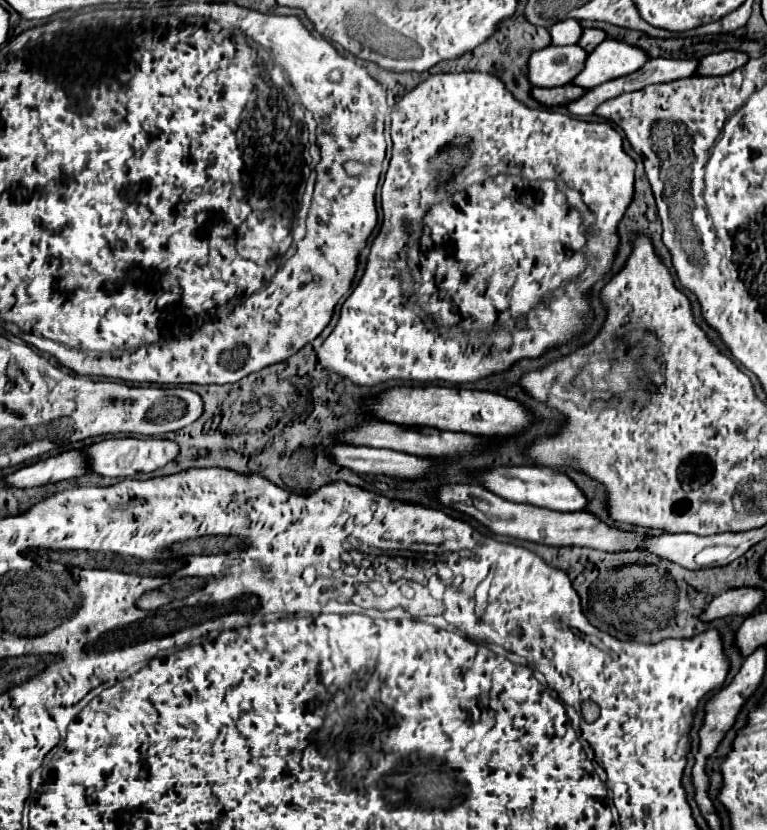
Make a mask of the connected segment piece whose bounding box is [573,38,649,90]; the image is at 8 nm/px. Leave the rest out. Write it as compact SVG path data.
M603 40L585 62L583 72L573 80L573 84L591 90L607 80L615 80L621 76L627 76L631 72L637 72L645 62L649 60L649 54L641 50L639 46L621 42L621 40Z

